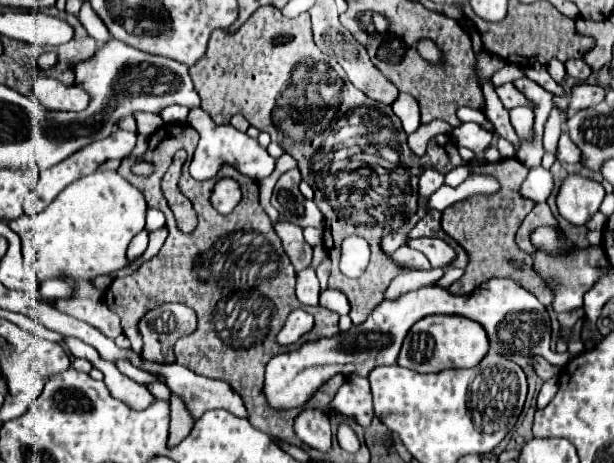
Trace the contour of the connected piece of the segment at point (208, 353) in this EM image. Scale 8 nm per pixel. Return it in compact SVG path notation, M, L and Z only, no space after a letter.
M185 162L183 174L185 174L185 184L181 186L181 190L193 202L193 208L199 216L197 230L193 230L191 234L179 232L175 228L173 212L165 212L165 226L169 230L169 236L163 244L163 248L159 250L157 256L143 262L137 272L133 272L131 276L119 278L109 286L109 290L105 292L107 306L121 318L123 334L129 338L131 348L135 352L141 352L141 346L143 346L139 330L137 330L137 320L145 312L149 312L149 308L155 308L163 302L181 302L181 304L193 308L195 314L197 314L197 322L201 326L199 330L203 330L203 336L183 336L181 340L177 340L177 344L175 344L177 364L185 364L189 370L197 372L199 376L225 380L243 398L243 404L247 408L247 420L251 422L253 428L269 434L277 442L301 446L301 442L295 440L295 432L293 432L293 420L295 420L297 412L301 412L301 408L291 410L291 412L271 412L271 408L267 408L267 402L263 400L263 394L261 394L263 368L265 368L267 360L273 358L275 354L285 352L285 350L293 350L295 346L299 346L299 344L293 344L293 346L275 344L275 334L281 330L281 326L285 324L285 318L291 310L303 308L309 314L313 314L315 326L313 326L311 332L307 332L307 340L315 340L315 338L323 338L323 336L335 336L339 332L339 328L337 328L339 316L335 312L327 310L327 308L321 308L321 306L317 306L317 308L303 306L297 300L297 296L295 296L295 270L293 270L291 262L287 260L287 254L281 248L281 240L275 236L275 230L271 226L269 216L259 206L259 192L257 192L257 182L255 180L239 174L235 168L229 168L229 166L225 166L221 170L223 176L229 176L229 178L237 180L241 184L241 190L243 190L243 200L235 206L235 210L231 214L223 216L223 214L217 214L209 204L209 192L213 188L215 180L205 180L205 182L193 180L189 176L187 162Z

